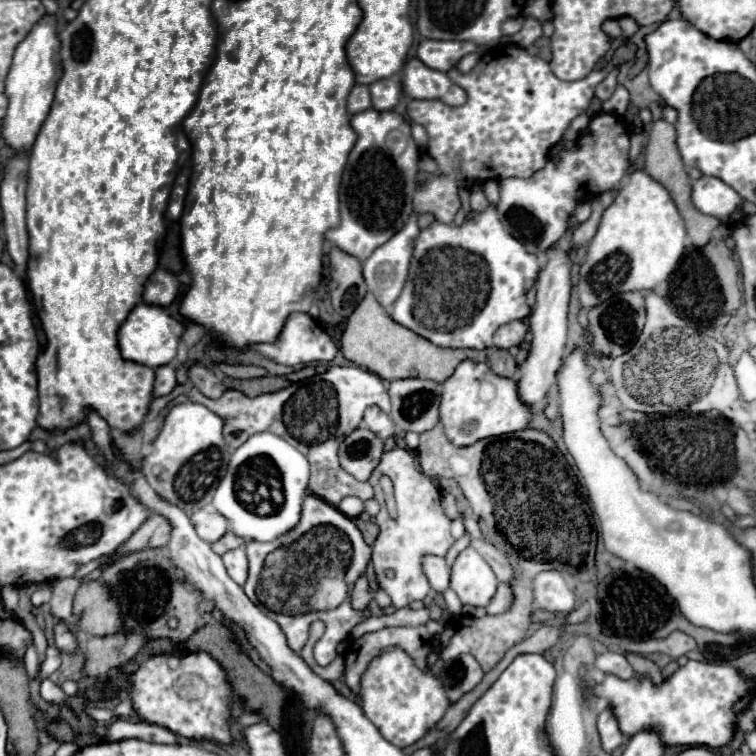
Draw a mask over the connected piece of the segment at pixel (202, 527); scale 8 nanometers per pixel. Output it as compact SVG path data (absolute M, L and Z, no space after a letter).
M200 509L190 517L190 521L192 521L198 537L208 541L208 543L214 543L224 533L228 533L228 519L222 513L216 513L216 511Z

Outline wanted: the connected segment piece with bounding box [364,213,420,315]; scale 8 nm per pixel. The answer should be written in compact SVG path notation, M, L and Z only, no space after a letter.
M412 213L412 217L408 217L404 229L400 229L400 233L396 233L394 237L400 237L394 245L394 237L380 245L366 261L364 261L364 279L366 279L366 285L368 285L367 293L374 293L376 301L386 309L386 313L390 315L390 309L394 305L394 301L398 299L402 287L404 287L404 281L408 279L408 267L410 267L410 261L412 261L412 249L414 249L414 237L418 235L420 227L418 227L418 215Z

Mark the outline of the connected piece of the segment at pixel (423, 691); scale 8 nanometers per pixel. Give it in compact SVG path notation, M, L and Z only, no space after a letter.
M392 645L376 655L360 677L360 707L364 715L380 729L382 737L396 747L408 747L422 739L444 717L450 707L446 689L430 667L422 671L404 649Z

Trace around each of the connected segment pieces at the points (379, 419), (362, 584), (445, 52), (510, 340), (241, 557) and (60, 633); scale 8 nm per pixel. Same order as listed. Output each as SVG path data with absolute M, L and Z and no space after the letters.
M372 405L366 409L364 413L364 425L374 431L380 439L388 439L388 437L394 437L398 433L396 425L392 425L392 419L388 413L384 413L380 407Z
M360 575L358 581L356 581L356 585L354 585L354 589L352 589L352 593L350 593L352 607L354 607L354 609L364 609L364 607L372 601L372 597L374 597L374 593L372 593L370 587L368 587L366 575Z
M424 39L418 45L418 59L436 71L450 71L456 67L456 63L478 49L472 41L432 41Z
M512 321L508 325L502 325L496 333L494 333L494 345L500 349L510 349L510 347L518 347L524 337L528 333L528 325L524 321Z
M238 547L238 549L232 549L228 553L222 555L222 561L224 561L224 567L228 571L228 575L238 583L238 585L244 585L246 577L248 577L248 561L246 561L246 553L244 553L244 547Z
M56 623L54 625L54 645L62 651L62 653L68 653L68 655L74 655L76 649L78 649L78 639L76 639L76 633L64 623Z

